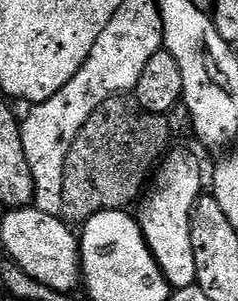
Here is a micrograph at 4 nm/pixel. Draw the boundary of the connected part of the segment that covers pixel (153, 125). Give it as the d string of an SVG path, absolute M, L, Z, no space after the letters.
M133 96L109 98L99 104L67 156L63 176L64 221L83 224L104 210L125 210L133 201L134 205L170 149L169 120L164 114L145 111Z

